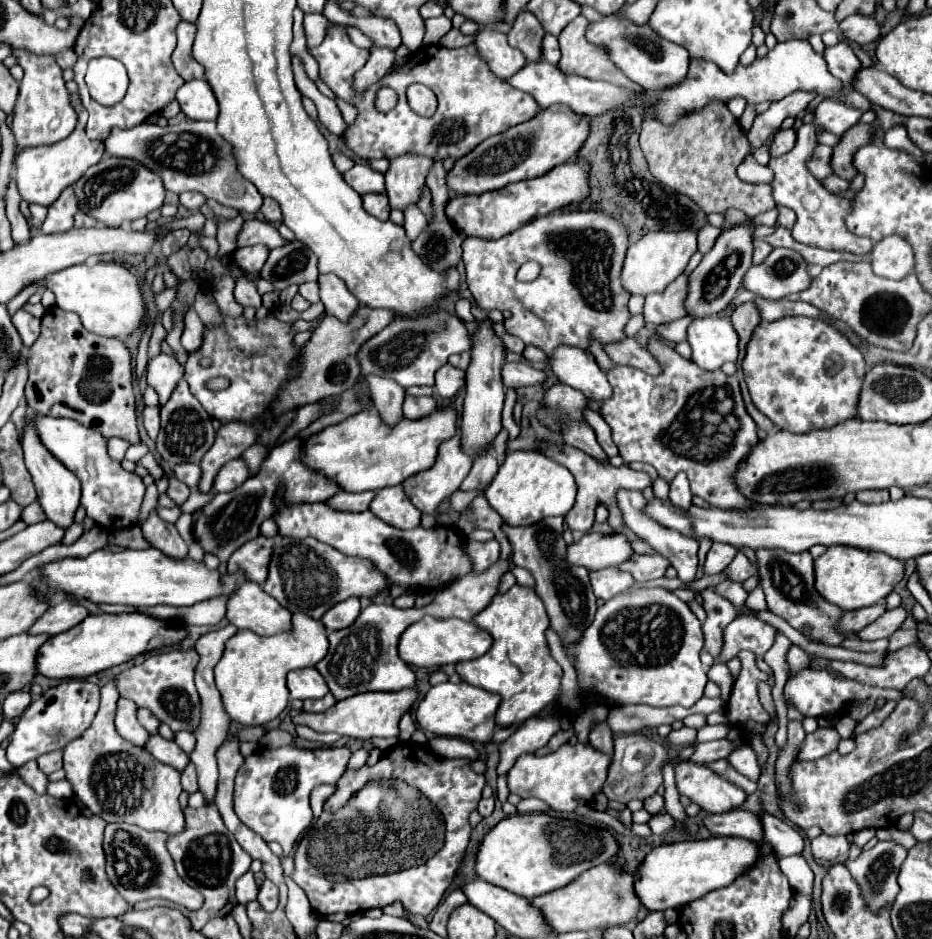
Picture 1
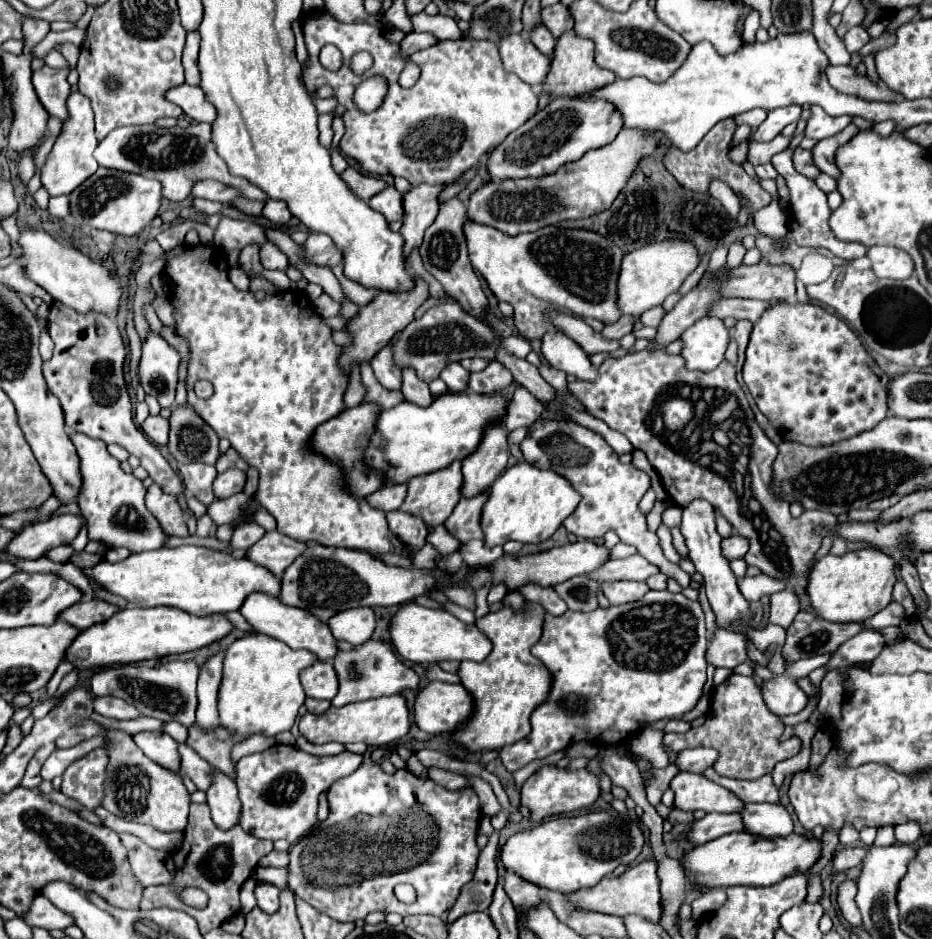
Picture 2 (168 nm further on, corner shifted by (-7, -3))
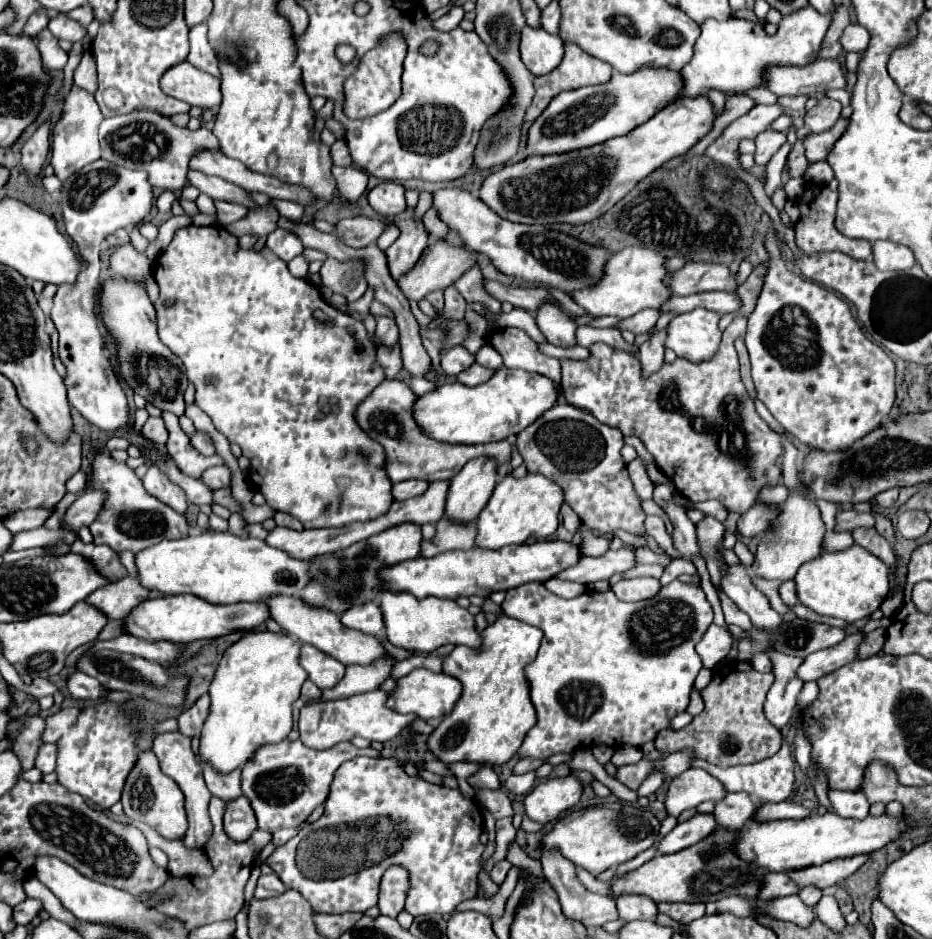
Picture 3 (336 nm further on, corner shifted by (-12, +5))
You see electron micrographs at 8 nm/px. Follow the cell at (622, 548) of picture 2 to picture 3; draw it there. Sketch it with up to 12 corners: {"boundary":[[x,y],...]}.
{"boundary":[[582,526],[580,546],[588,556],[608,552],[610,536],[596,536]]}

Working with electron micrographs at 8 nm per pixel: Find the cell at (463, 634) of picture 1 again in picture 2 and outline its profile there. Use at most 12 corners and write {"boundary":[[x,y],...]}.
{"boundary":[[407,602],[389,620],[395,652],[415,664],[483,662],[475,624]]}

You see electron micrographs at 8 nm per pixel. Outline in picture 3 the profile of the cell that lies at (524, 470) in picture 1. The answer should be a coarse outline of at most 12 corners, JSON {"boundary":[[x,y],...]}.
{"boundary":[[508,474],[478,516],[476,546],[556,532],[564,490]]}

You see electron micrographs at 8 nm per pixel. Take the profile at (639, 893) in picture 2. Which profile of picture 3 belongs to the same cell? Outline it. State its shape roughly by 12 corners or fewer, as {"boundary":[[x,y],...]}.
{"boundary":[[736,834],[658,854],[610,880],[612,896],[660,902],[754,898],[762,868]]}

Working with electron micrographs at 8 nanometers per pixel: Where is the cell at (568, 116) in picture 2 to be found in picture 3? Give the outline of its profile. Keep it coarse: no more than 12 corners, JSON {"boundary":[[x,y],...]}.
{"boundary":[[666,68],[560,92],[526,148],[548,156],[624,136],[672,102]]}

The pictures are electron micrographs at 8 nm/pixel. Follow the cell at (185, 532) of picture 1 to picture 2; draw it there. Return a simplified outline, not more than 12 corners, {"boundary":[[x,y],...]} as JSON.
{"boundary":[[209,516],[197,520],[197,536],[215,536],[217,526]]}

